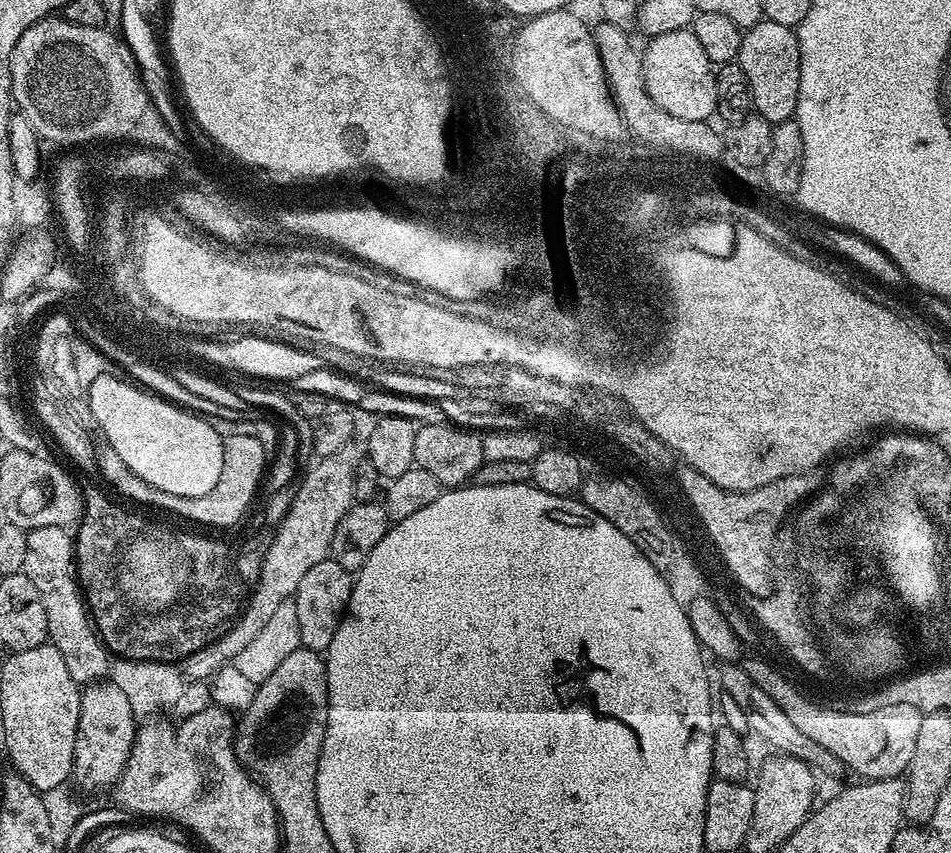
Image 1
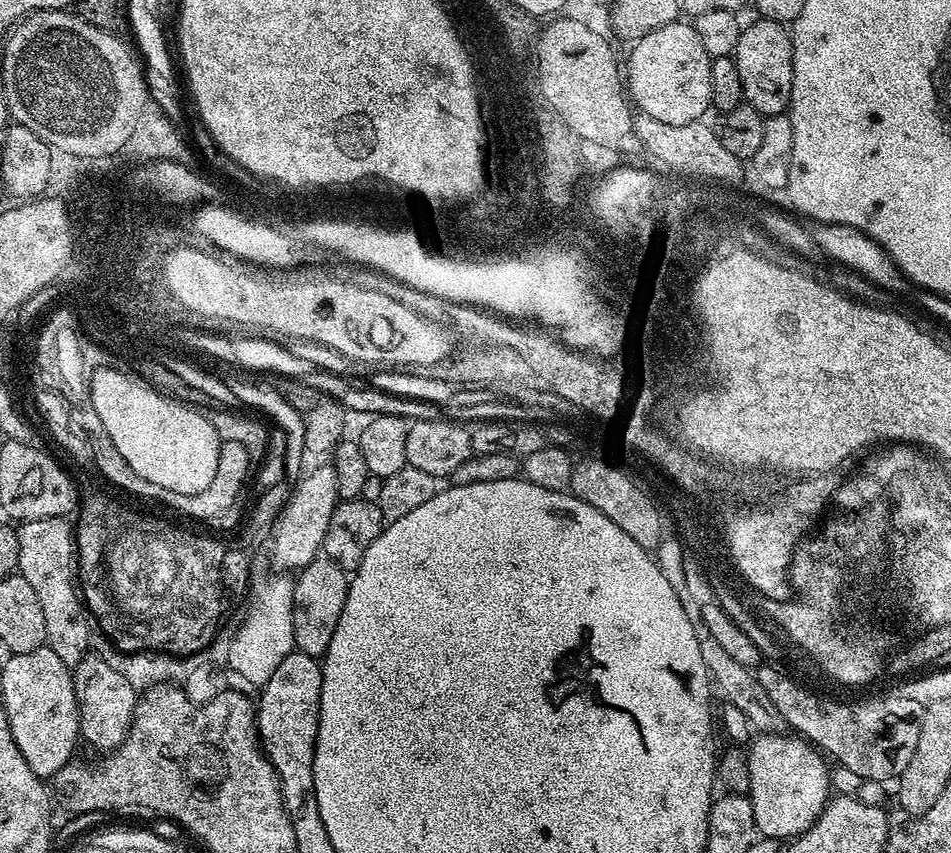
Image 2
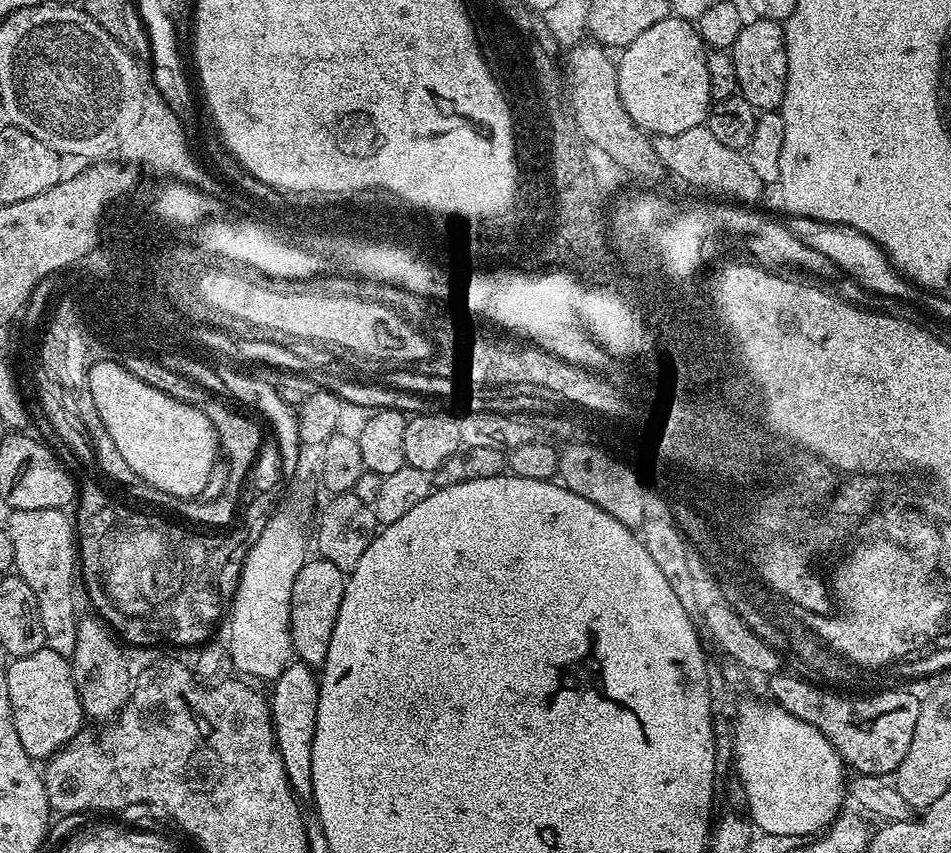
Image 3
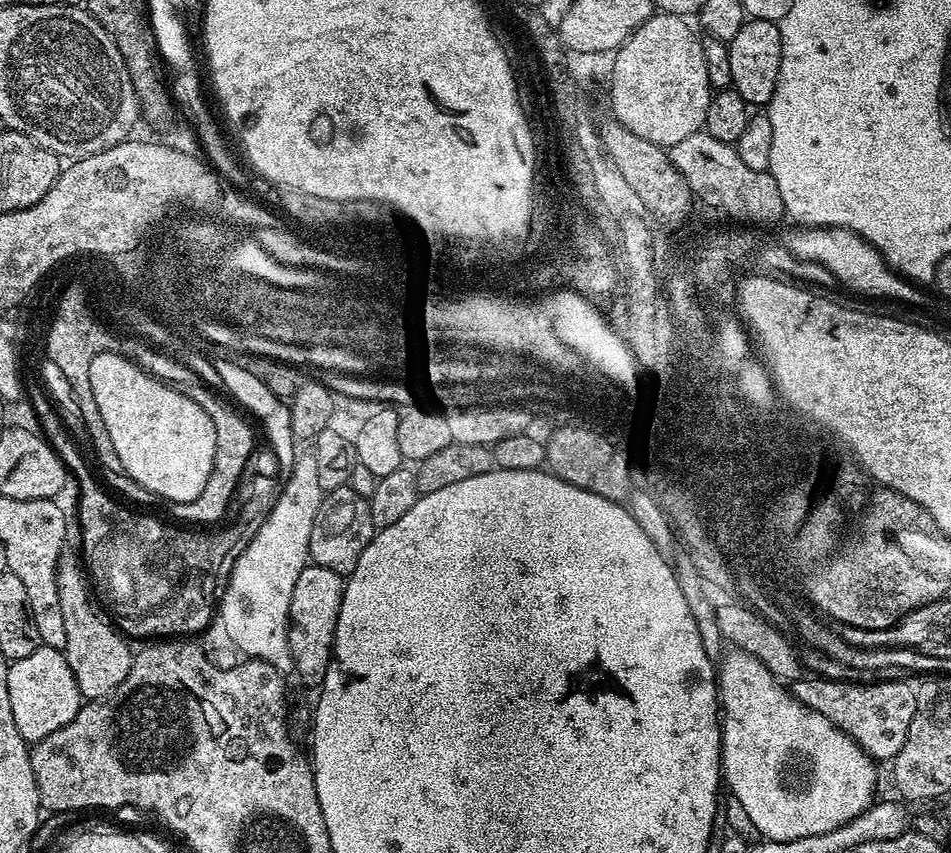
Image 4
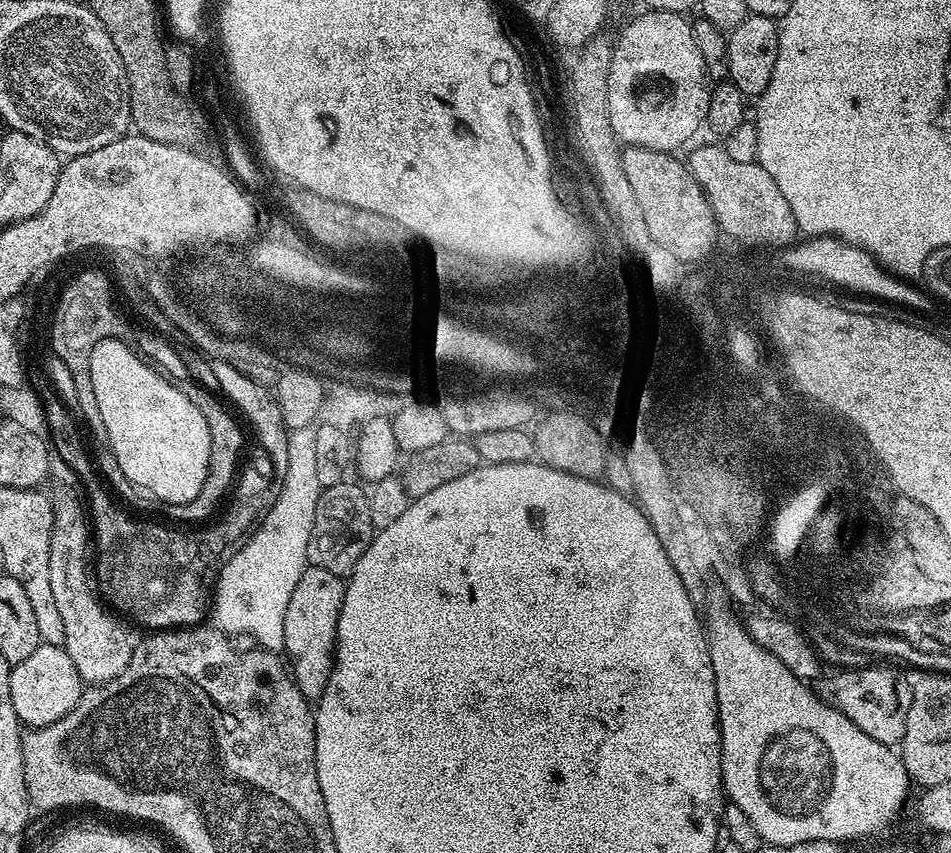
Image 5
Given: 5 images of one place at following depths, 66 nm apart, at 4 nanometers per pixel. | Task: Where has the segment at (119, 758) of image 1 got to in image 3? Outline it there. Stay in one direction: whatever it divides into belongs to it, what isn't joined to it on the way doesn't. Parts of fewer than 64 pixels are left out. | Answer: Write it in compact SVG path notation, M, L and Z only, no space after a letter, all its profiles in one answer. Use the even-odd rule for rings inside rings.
M81 615L76 621L78 642L74 642L74 654L70 657L80 705L85 717L92 722L108 722L119 717L134 683L133 677L128 677L128 664L124 661L125 649L121 641L105 621L104 624L96 616Z

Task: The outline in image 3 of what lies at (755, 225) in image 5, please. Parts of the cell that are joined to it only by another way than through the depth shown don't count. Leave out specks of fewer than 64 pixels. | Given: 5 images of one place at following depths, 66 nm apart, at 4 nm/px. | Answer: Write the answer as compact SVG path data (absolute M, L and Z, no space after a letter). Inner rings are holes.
M706 126L694 130L682 130L677 136L657 136L654 140L656 156L665 169L668 168L680 180L689 184L689 189L701 188L701 193L712 198L723 198L740 205L755 205L756 199L766 191L766 185L754 174L743 151L722 146Z

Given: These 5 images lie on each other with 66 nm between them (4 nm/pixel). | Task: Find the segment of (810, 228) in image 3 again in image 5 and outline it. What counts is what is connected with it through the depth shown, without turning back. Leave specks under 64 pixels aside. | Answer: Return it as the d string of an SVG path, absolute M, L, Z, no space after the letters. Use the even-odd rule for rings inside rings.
M832 236L809 237L804 240L804 242L800 240L787 248L781 249L779 253L779 264L789 268L791 273L818 276L836 284L836 287L842 290L846 289L847 286L852 286L856 290L864 290L864 292L886 296L886 298L894 298L897 307L902 302L914 304L912 291L915 290L916 286L886 271L884 266L877 263L869 252Z

